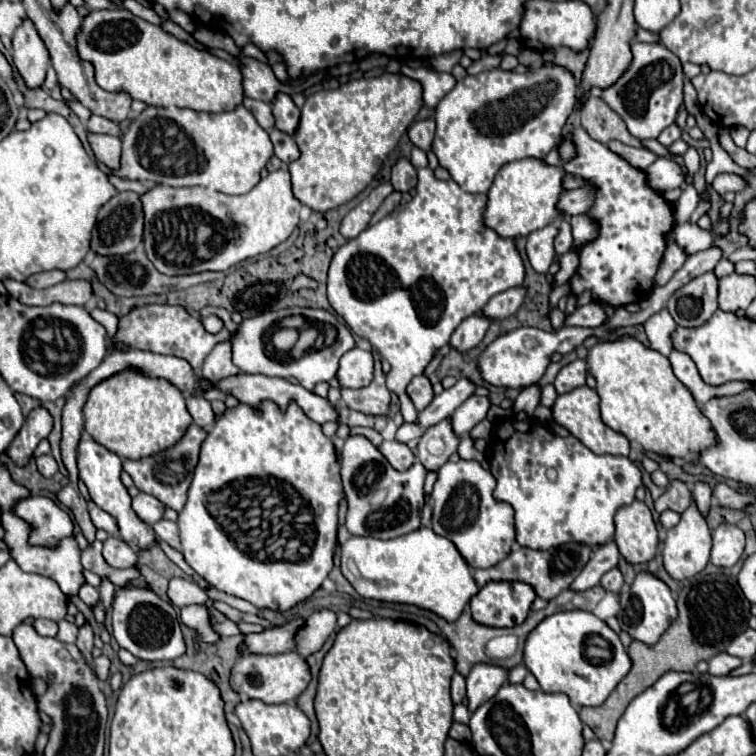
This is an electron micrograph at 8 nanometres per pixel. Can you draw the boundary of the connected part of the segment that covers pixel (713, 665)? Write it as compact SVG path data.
M719 653L713 659L709 659L709 673L711 675L727 675L731 669L739 667L741 659L733 657L729 653Z

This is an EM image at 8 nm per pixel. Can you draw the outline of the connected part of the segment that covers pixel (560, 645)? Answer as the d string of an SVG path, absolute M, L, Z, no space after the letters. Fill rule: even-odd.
M559 611L545 617L525 639L525 667L547 693L565 693L571 705L597 707L629 673L631 659L619 635L589 611Z

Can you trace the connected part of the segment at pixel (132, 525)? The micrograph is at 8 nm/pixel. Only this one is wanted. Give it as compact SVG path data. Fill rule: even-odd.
M81 439L79 447L77 447L77 467L79 467L79 477L87 485L91 499L103 511L111 513L117 519L121 539L127 541L127 543L133 541L133 539L137 539L139 547L143 547L143 549L147 549L149 545L153 545L153 541L155 541L153 529L147 527L147 525L143 525L143 521L139 521L139 517L135 517L135 511L131 509L131 497L129 497L125 485L119 479L119 475L121 475L121 459L115 453L107 451L97 441L93 441L93 439Z

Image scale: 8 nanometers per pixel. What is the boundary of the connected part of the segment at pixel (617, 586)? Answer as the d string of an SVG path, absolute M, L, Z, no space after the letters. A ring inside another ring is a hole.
M617 567L611 569L611 571L607 571L607 573L601 577L601 585L605 587L605 591L619 595L619 591L621 591L621 587L623 587L623 575L621 575L621 571L619 571Z

